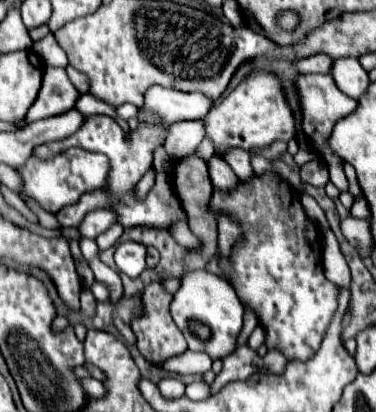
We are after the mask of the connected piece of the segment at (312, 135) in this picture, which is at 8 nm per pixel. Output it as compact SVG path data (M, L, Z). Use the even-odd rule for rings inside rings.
M300 74L294 80L294 86L298 90L298 98L300 98L300 110L302 110L302 130L306 134L306 138L310 140L312 148L320 154L320 158L324 158L324 162L328 164L328 172L330 172L330 182L340 190L346 192L348 190L348 180L344 174L344 162L328 148L328 138L332 134L334 124L348 116L350 112L354 112L356 108L356 100L342 94L338 90L338 86L334 84L330 74Z

